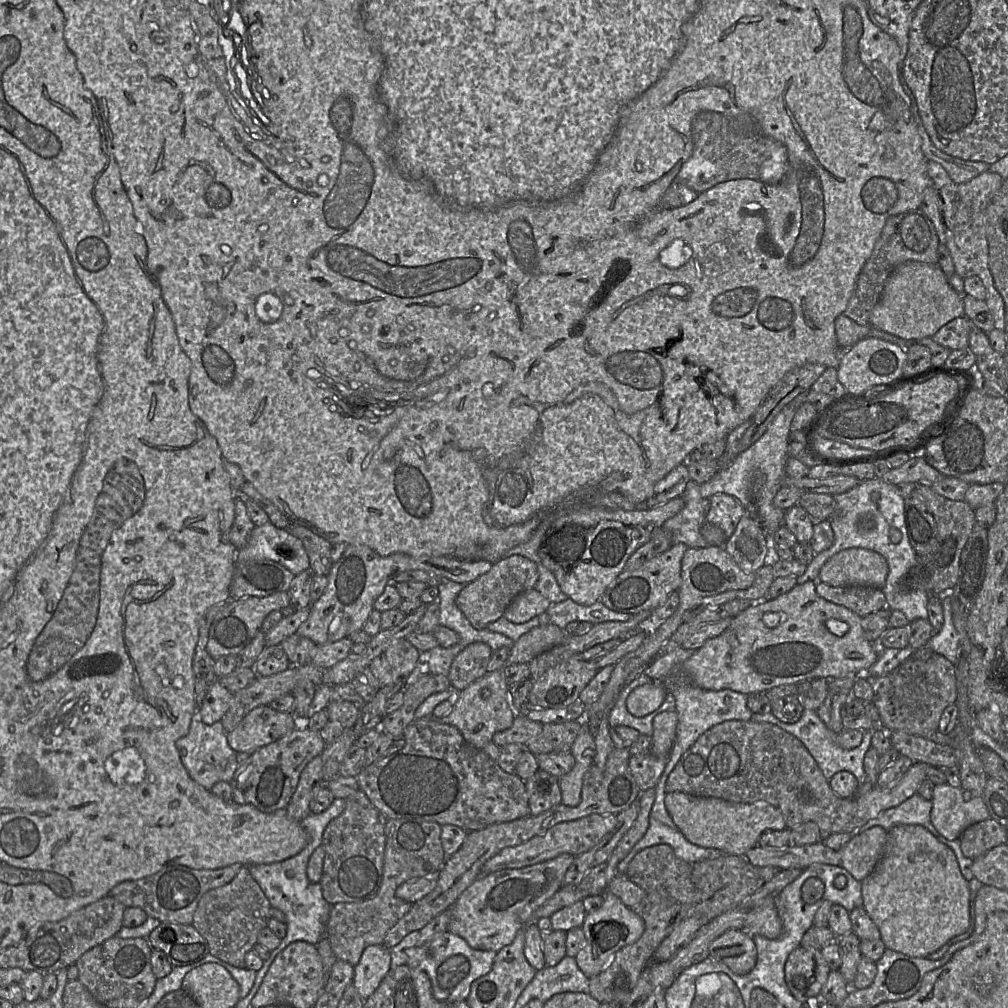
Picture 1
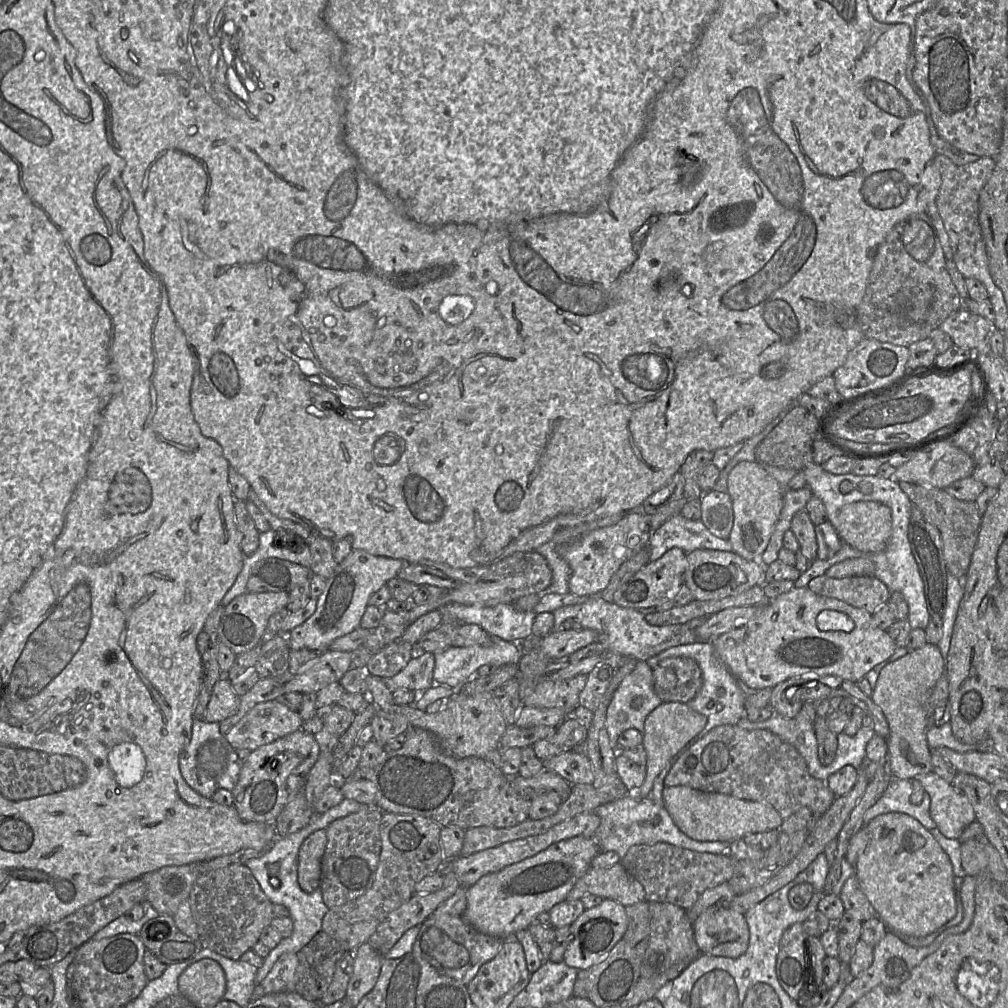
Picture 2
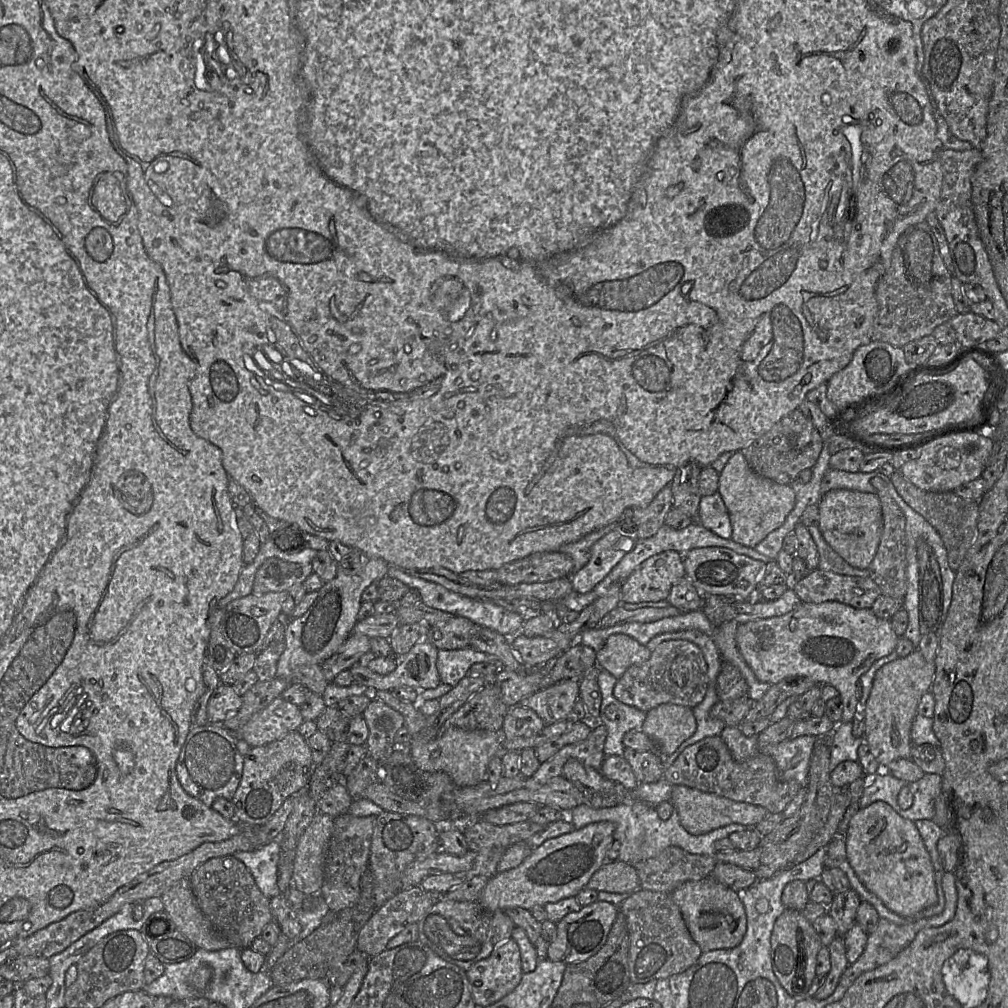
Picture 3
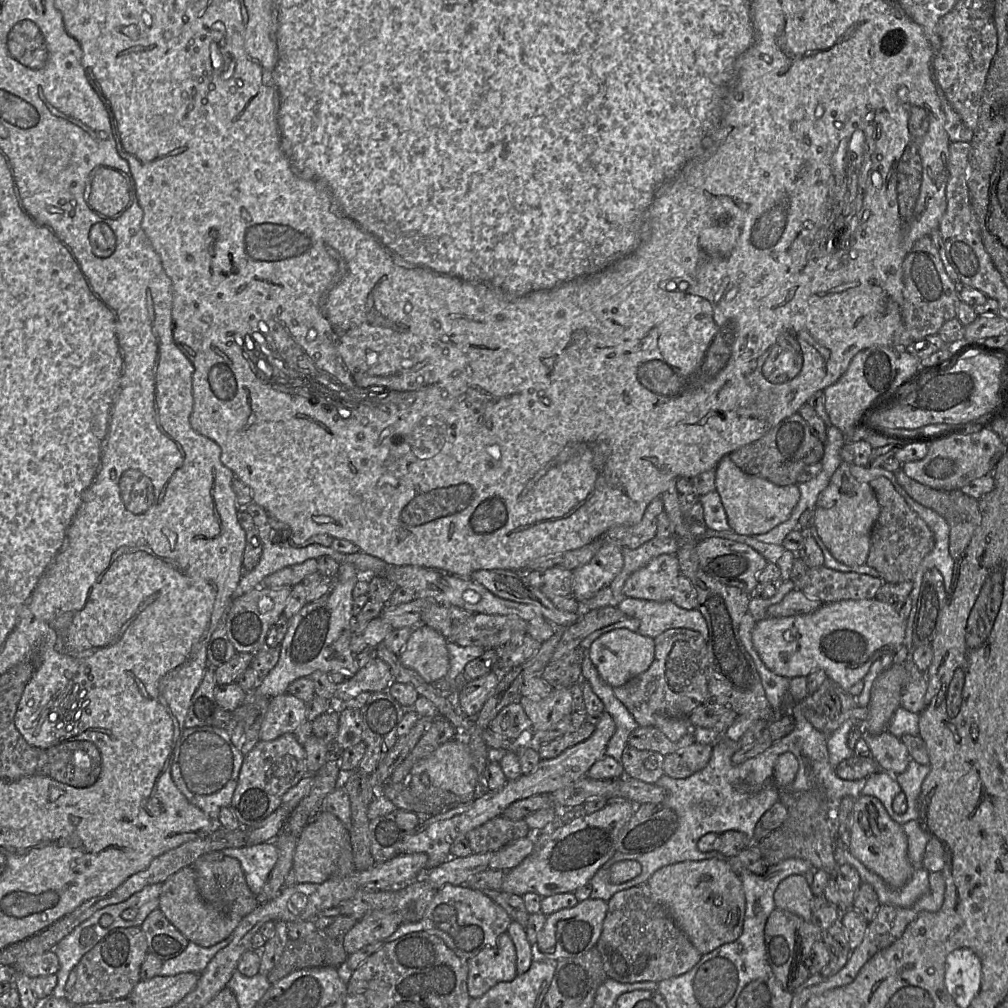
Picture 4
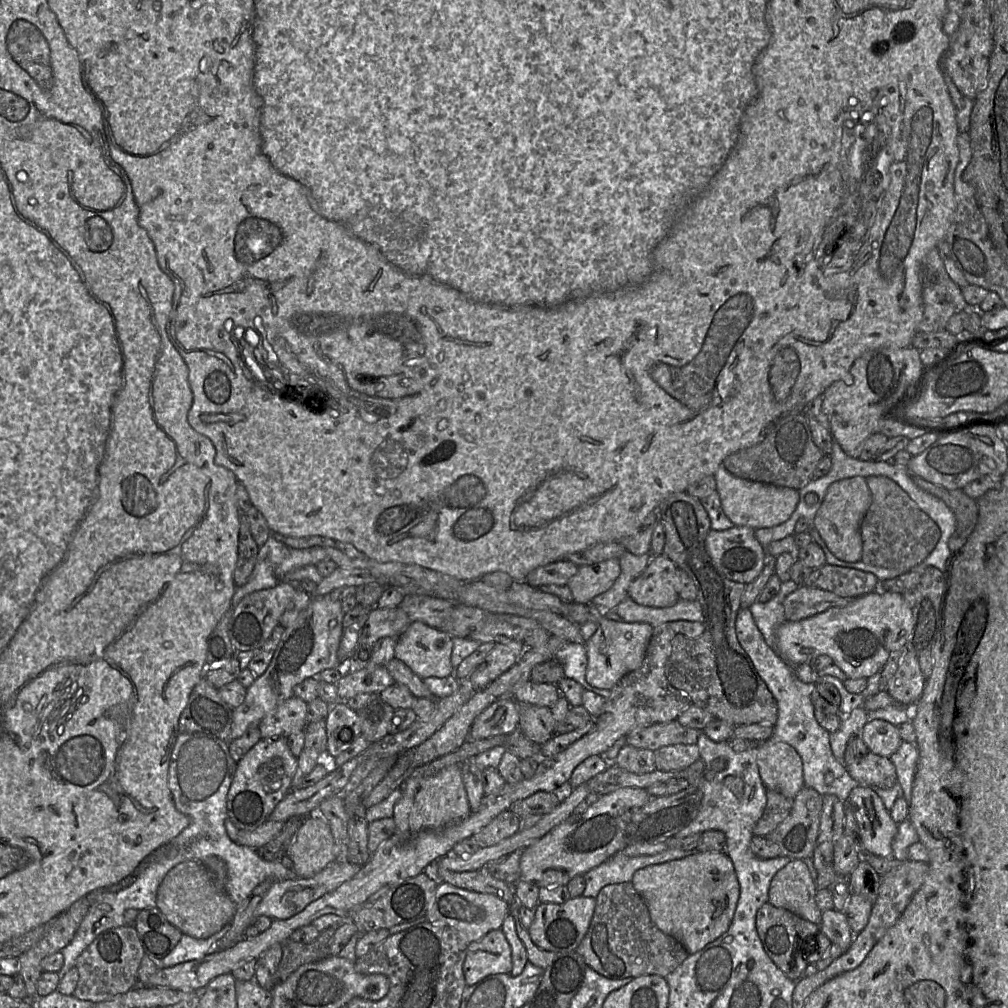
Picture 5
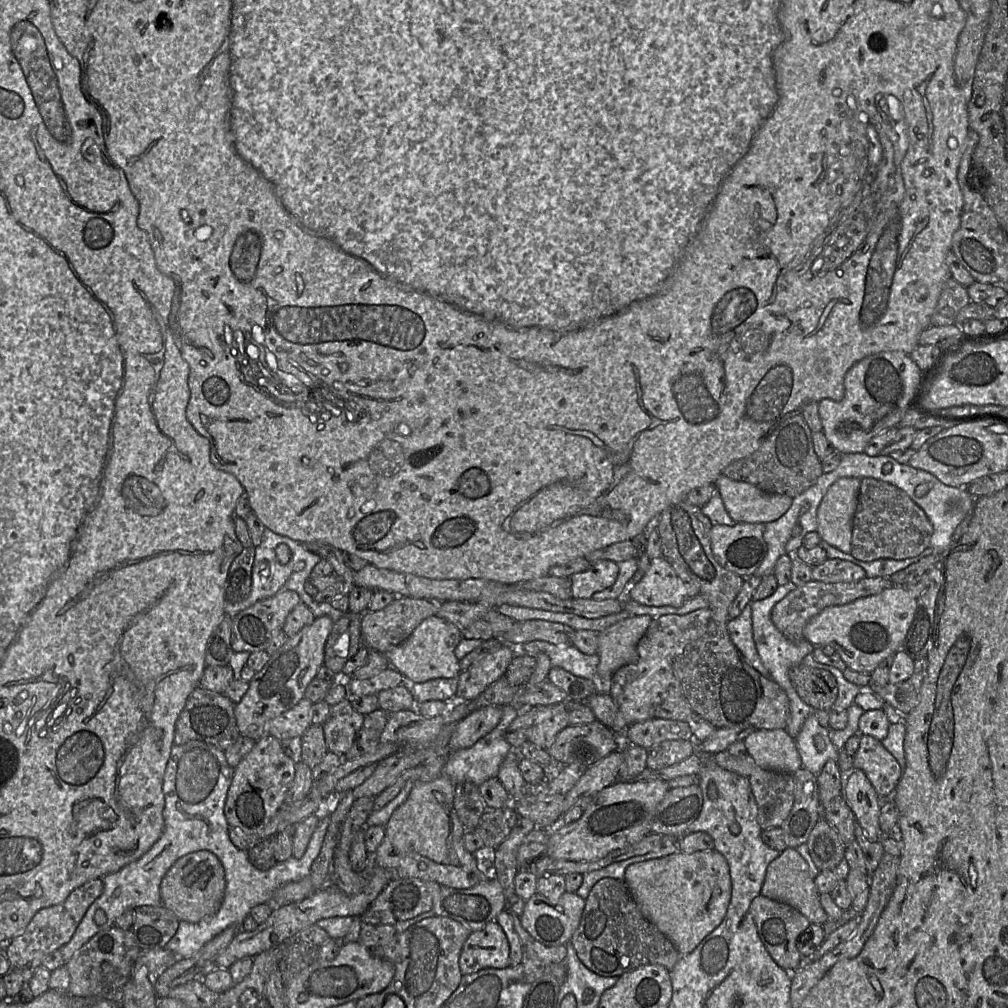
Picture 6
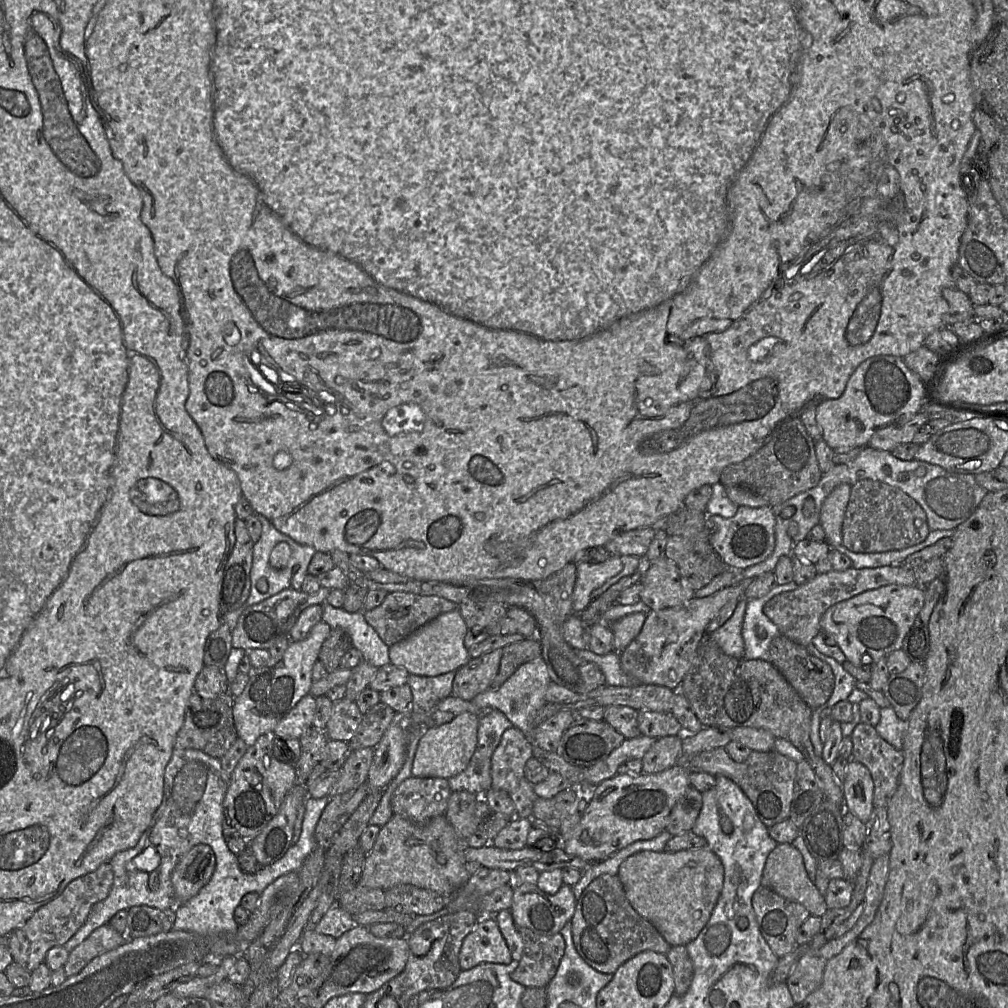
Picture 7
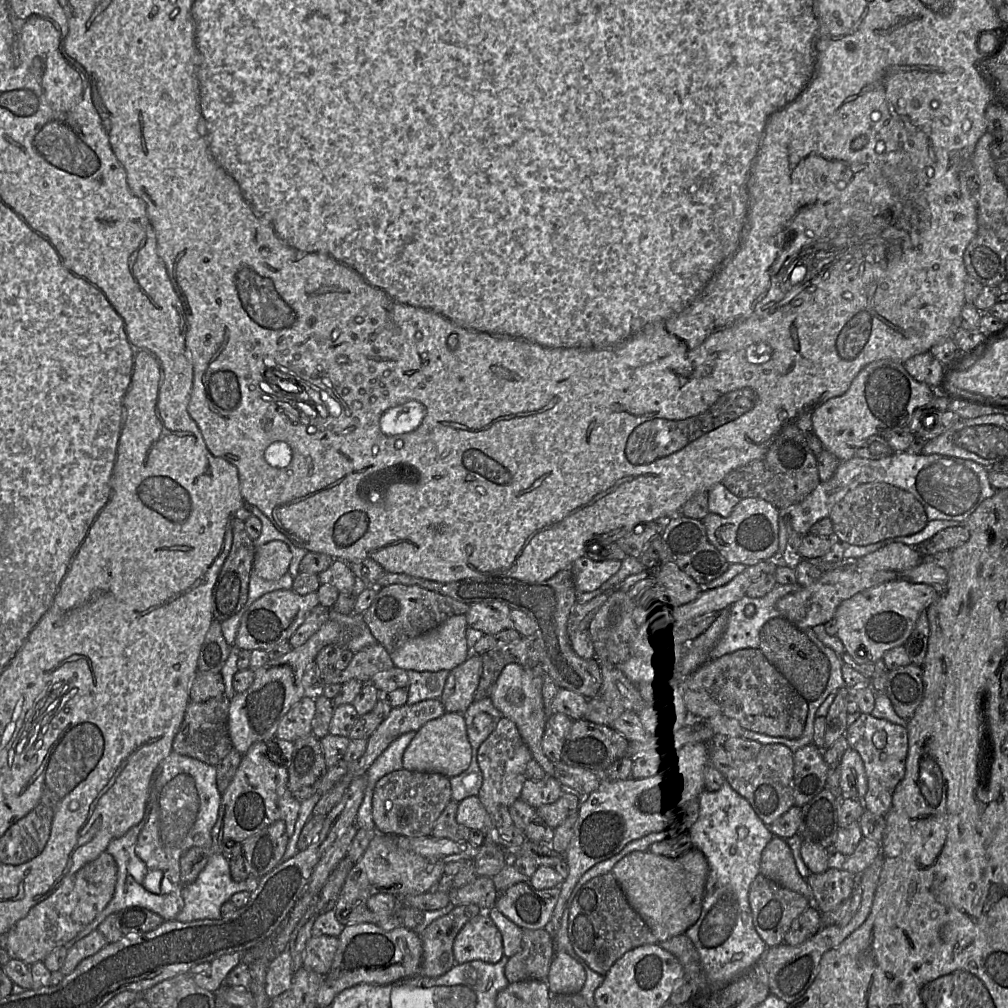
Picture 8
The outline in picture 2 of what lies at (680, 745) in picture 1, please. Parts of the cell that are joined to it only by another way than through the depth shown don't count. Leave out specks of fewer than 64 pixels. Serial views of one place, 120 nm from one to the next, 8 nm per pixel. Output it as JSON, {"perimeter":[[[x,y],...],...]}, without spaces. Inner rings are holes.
{"perimeter":[[[711,641],[695,642],[668,648],[659,654],[646,660],[647,664],[653,669],[658,663],[666,658],[686,657],[693,659],[700,667],[702,672],[702,686],[696,696],[687,702],[692,710],[704,715],[707,719],[705,727],[693,739],[683,746],[666,764],[659,776],[655,779],[649,798],[659,806],[664,806],[663,790],[665,788],[665,778],[676,763],[678,758],[695,742],[706,735],[711,729],[720,725],[736,725],[745,715],[746,695],[739,688],[737,679],[729,672],[725,664],[717,657]]]}

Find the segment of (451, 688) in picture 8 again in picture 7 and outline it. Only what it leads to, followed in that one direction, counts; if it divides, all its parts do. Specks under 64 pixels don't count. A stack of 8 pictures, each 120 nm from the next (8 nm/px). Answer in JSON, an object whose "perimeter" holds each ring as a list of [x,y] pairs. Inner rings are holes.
{"perimeter":[[[496,649],[470,659],[455,671],[451,695],[470,701],[478,694],[489,690],[498,673],[501,656],[502,649]]]}

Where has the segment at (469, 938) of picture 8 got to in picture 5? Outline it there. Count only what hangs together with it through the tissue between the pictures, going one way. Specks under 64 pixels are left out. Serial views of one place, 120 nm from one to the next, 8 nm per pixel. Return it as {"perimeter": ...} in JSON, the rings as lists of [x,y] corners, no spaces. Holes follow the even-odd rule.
{"perimeter":[[[501,929],[491,930],[467,947],[463,964],[466,985],[473,985],[493,974],[510,974],[512,951]]]}

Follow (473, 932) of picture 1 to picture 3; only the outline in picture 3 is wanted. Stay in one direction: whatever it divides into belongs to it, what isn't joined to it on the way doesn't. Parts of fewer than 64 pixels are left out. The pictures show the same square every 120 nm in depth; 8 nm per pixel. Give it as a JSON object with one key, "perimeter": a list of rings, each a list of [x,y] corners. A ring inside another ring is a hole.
{"perimeter":[[[603,821],[546,840],[534,848],[519,866],[490,877],[479,902],[488,910],[505,911],[513,907],[531,910],[536,905],[576,897],[605,863],[606,852],[614,841],[614,830],[612,822]]]}

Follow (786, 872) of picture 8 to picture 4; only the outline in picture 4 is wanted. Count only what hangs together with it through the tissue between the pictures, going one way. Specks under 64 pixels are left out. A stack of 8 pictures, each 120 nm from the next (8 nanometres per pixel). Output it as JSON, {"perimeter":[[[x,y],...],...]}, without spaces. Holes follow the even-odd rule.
{"perimeter":[[[790,875],[778,885],[774,893],[774,902],[777,908],[787,910],[811,922],[814,897],[804,875]]]}

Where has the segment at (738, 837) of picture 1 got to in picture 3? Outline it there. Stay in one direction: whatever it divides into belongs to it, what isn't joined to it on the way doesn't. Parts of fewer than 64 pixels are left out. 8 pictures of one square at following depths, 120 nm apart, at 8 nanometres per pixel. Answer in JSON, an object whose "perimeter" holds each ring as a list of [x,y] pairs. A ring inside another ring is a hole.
{"perimeter":[[[682,784],[673,785],[673,805],[678,811],[680,823],[683,828],[692,835],[702,835],[729,824],[741,824],[748,828],[754,828],[770,813],[764,807],[737,802],[729,798],[713,793],[704,792]]]}

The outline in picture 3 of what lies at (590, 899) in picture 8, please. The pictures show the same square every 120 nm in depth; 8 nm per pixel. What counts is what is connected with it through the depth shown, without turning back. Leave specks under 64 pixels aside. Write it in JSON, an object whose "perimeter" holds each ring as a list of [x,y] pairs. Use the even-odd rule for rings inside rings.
{"perimeter":[[[637,889],[618,906],[618,912],[623,914],[626,920],[629,936],[629,977],[633,984],[644,984],[680,974],[691,967],[703,953],[691,938],[682,914],[670,894]]]}

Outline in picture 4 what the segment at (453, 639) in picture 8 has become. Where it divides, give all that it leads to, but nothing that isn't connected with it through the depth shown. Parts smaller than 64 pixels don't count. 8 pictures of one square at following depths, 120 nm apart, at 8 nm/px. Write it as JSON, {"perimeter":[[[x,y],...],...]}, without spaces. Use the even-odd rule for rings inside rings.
{"perimeter":[[[423,624],[414,627],[399,660],[403,666],[416,671],[426,683],[447,678],[450,668],[447,639]]]}

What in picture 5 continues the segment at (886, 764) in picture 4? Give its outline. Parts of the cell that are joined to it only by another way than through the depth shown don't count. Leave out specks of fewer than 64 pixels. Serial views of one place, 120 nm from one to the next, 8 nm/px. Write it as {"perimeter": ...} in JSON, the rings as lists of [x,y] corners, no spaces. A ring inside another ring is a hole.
{"perimeter":[[[868,719],[860,736],[871,752],[887,758],[897,751],[903,741],[897,726],[883,719]]]}

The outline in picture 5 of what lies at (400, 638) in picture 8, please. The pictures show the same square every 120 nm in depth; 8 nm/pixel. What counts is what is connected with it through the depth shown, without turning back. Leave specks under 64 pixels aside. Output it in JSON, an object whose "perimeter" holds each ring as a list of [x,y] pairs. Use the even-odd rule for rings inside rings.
{"perimeter":[[[399,606],[373,607],[361,634],[361,648],[371,649],[385,637],[398,638],[411,624],[411,620]]]}

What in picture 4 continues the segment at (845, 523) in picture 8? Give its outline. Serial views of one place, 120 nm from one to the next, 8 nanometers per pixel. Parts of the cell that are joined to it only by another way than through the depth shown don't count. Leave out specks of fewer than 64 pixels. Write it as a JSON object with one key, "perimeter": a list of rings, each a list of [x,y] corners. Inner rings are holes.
{"perimeter":[[[876,477],[869,485],[879,503],[880,513],[872,528],[870,549],[865,564],[875,569],[883,582],[912,581],[921,561],[935,545],[934,534],[887,478]]]}

